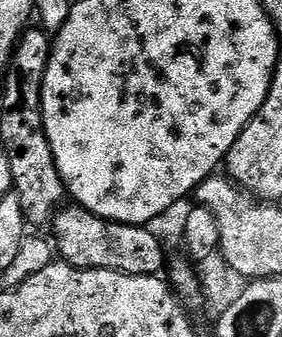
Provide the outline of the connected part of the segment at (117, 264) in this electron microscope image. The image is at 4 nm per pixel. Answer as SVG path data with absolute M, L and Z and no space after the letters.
M62 206L53 217L51 230L56 254L72 267L86 271L122 271L125 275L160 276L167 263L160 241L149 232L148 226L113 223L109 219L101 219L86 207Z

